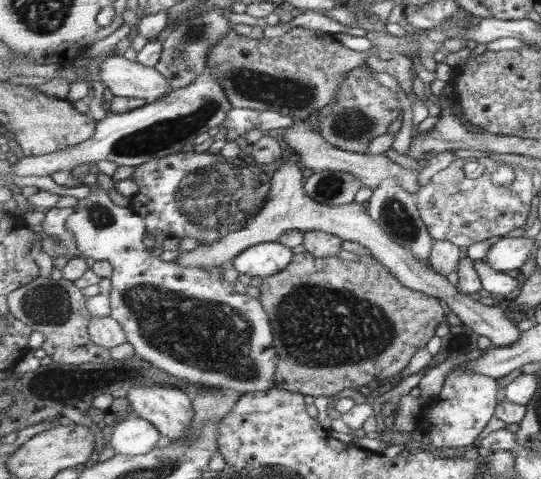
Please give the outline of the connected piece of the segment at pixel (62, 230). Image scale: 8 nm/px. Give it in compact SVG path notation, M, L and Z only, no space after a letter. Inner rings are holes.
M76 206L67 208L53 208L43 220L43 231L51 235L51 239L60 239L61 247L65 249L66 257L75 259L82 257L82 251L77 247L75 234L68 228L68 219L78 209Z

